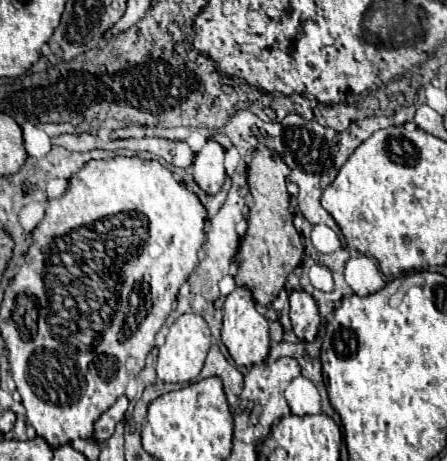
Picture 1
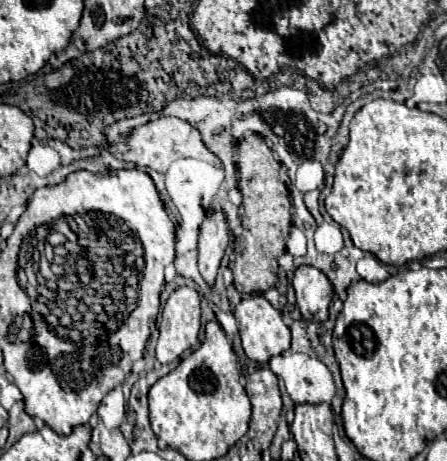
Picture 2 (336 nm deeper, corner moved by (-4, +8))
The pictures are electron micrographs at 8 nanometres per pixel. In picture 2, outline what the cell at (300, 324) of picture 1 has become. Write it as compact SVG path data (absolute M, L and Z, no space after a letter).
M299 266L293 276L293 288L297 294L297 306L305 320L327 320L327 310L333 298L333 284L321 270L313 266Z

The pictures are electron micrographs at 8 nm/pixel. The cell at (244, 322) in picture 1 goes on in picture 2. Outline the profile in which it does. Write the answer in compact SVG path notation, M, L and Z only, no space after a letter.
M255 294L249 298L243 298L235 308L233 308L235 320L239 324L239 334L241 334L241 342L243 342L243 350L247 354L249 360L259 362L259 364L267 364L269 358L289 350L291 344L291 330L289 326L283 322L281 314L267 302L265 296Z

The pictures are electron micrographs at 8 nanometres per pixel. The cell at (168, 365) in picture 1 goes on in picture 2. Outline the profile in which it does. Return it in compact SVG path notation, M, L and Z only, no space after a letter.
M181 286L171 292L159 326L157 342L157 360L169 364L177 360L183 352L197 348L199 330L201 330L201 306L199 292L187 286Z

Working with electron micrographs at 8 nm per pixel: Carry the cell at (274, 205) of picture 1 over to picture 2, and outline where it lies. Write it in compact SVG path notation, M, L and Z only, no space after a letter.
M259 134L243 136L237 146L237 168L241 172L237 188L243 196L243 234L235 240L235 260L231 266L233 286L241 294L267 292L277 282L277 258L285 252L291 226L291 198L287 186L279 180L279 162Z

